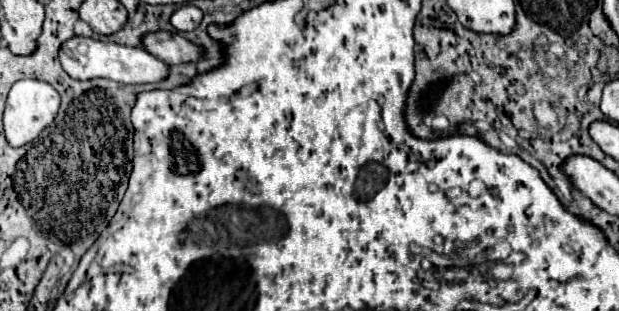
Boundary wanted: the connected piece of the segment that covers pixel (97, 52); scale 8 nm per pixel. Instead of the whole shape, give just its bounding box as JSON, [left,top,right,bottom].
[61,37,169,85]

